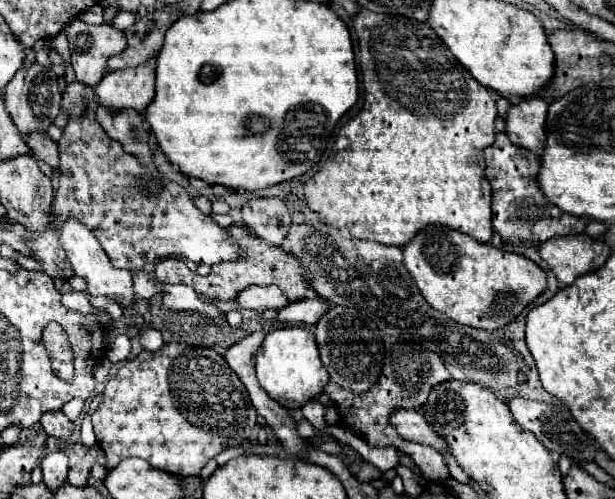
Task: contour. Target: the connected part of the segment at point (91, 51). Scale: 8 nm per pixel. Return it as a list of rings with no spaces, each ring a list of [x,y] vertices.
[[[75,18],[73,22],[67,24],[65,28],[65,34],[69,38],[69,46],[71,46],[71,64],[73,64],[73,70],[77,74],[77,80],[83,82],[85,86],[91,86],[95,88],[101,78],[107,74],[107,58],[115,56],[115,54],[121,54],[125,48],[127,48],[127,40],[125,40],[125,34],[115,30],[113,26],[109,24],[101,24],[101,26],[89,26],[85,22],[81,22],[79,18]]]

